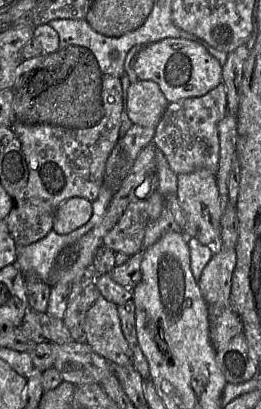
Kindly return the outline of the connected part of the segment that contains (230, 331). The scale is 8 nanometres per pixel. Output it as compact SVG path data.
M221 246L208 262L198 280L200 291L208 307L209 334L215 350L226 346L233 337L243 331L243 323L230 303L232 276L236 260L235 247L227 249Z

